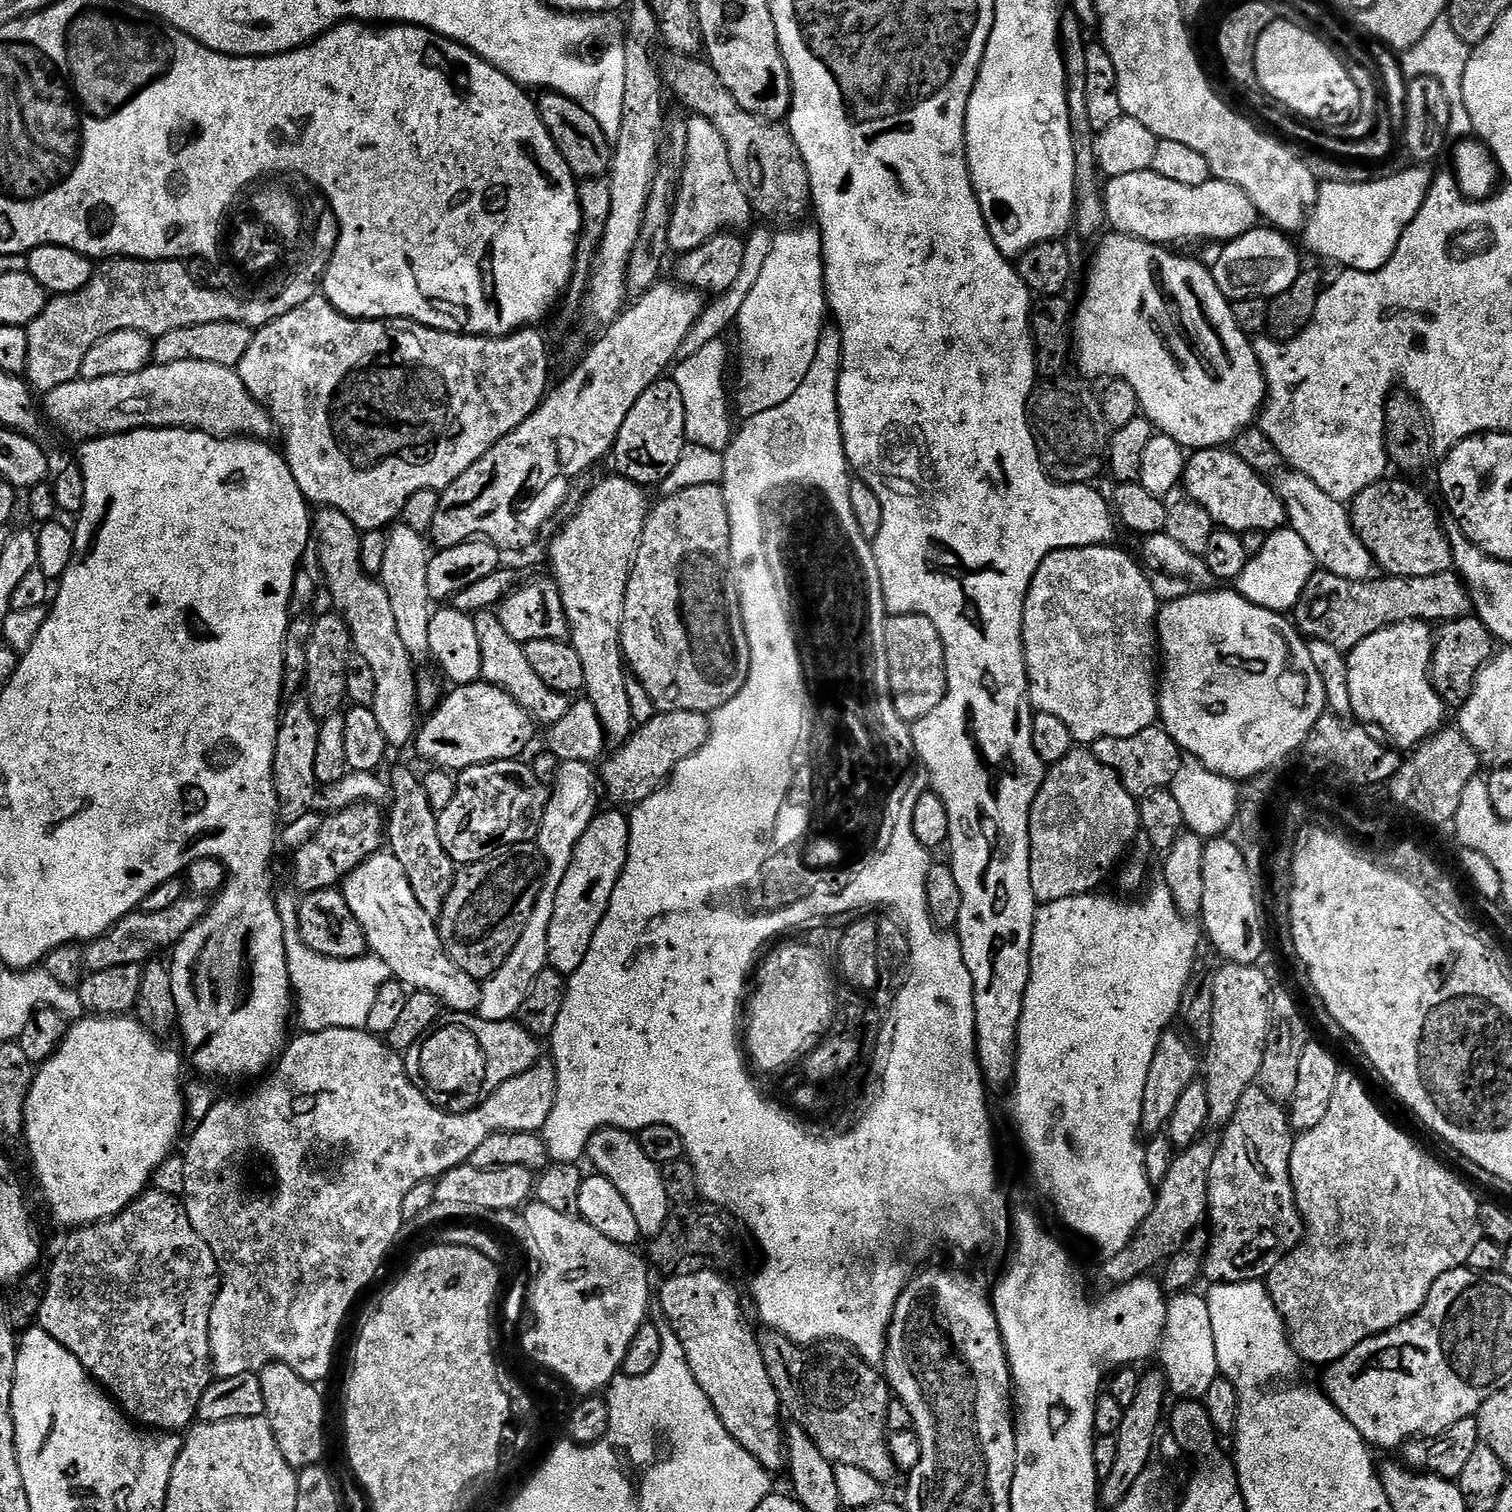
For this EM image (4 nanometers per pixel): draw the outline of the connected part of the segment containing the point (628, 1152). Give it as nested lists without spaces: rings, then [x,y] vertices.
[[[600,1128],[588,1139],[586,1160],[596,1167],[593,1169],[599,1175],[610,1178],[610,1182],[618,1186],[622,1198],[626,1198],[630,1211],[638,1221],[641,1237],[657,1236],[668,1221],[670,1201],[666,1186],[662,1186],[661,1165],[646,1158],[646,1150],[642,1150],[639,1139],[631,1132],[623,1132],[621,1128]]]

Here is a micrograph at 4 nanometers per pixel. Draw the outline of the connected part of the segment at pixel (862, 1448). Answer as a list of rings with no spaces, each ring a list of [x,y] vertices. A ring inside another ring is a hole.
[[[769,1331],[767,1335],[768,1340],[760,1340],[760,1349],[770,1382],[774,1382],[783,1411],[806,1430],[814,1446],[833,1466],[858,1466],[858,1470],[866,1470],[870,1478],[881,1482],[896,1476],[886,1426],[886,1410],[894,1396],[887,1379],[860,1359],[859,1351],[849,1344],[820,1342],[813,1348],[801,1347],[781,1332]]]

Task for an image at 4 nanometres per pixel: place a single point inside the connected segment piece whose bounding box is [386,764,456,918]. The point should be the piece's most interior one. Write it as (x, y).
(412, 837)

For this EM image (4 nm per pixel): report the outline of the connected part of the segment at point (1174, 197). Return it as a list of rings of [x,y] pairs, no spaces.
[[[1154,171],[1111,177],[1103,189],[1104,215],[1113,229],[1161,246],[1180,246],[1187,240],[1227,242],[1257,227],[1254,202],[1238,186],[1215,178],[1202,186],[1181,186]]]

